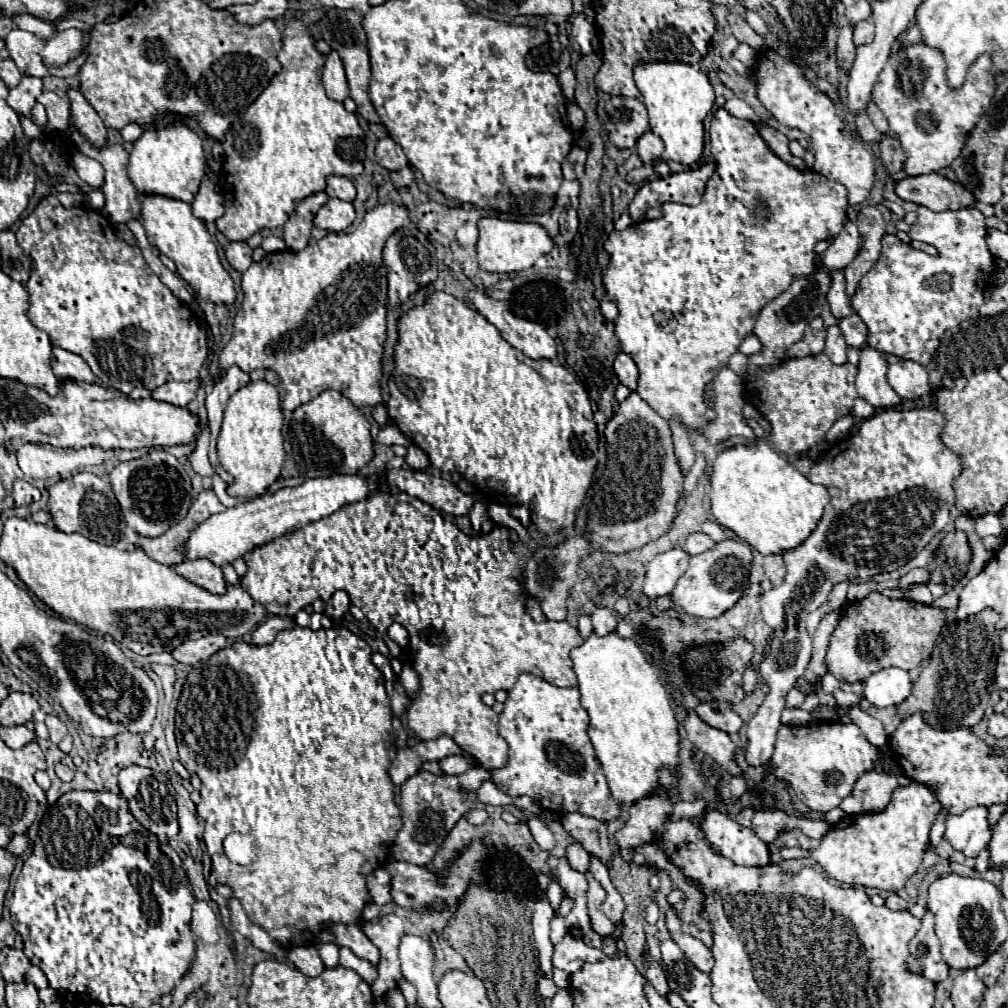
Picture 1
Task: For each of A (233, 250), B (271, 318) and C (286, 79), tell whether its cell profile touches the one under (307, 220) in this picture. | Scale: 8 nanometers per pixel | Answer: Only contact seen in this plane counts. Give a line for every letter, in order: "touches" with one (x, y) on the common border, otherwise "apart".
A: apart
B: touches (297, 250)
C: touches (297, 204)

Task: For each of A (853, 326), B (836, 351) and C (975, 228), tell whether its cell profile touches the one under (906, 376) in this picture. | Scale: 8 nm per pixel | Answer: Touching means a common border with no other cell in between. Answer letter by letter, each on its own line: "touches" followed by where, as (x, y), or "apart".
A: apart
B: apart
C: touches (907, 359)

